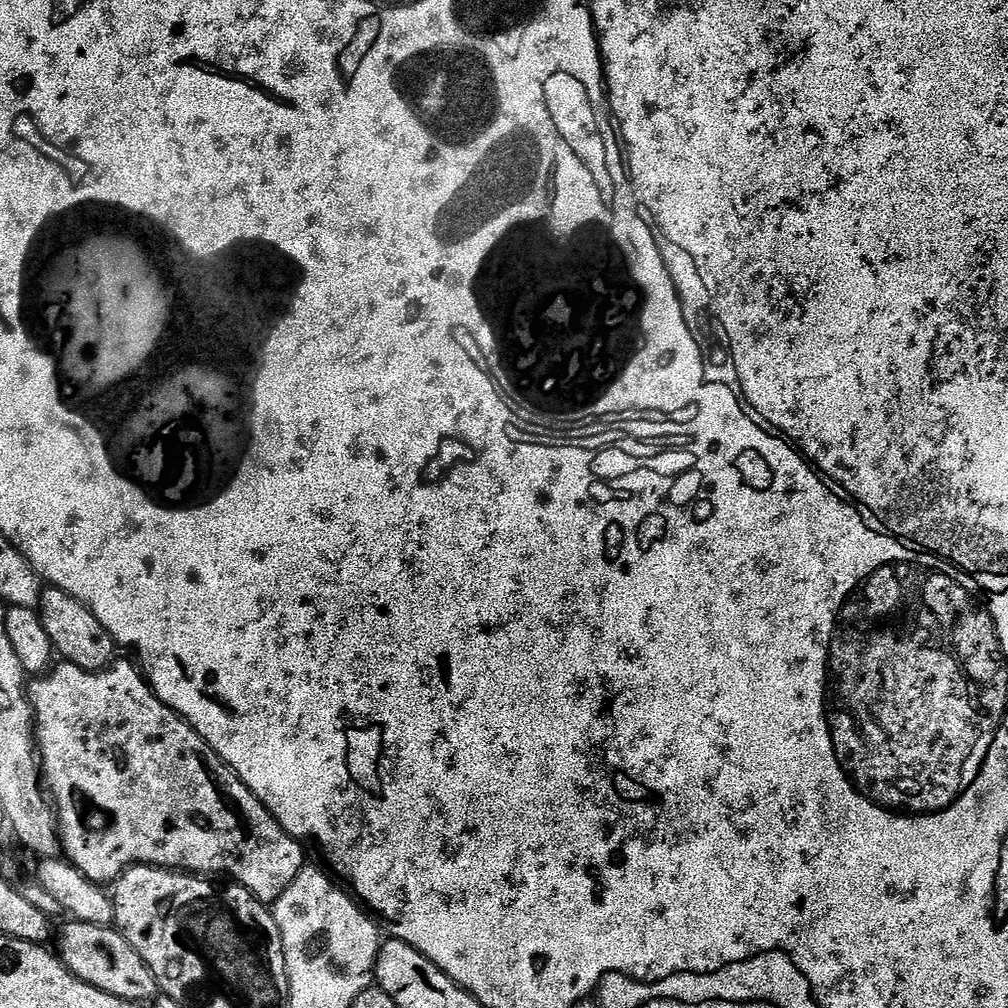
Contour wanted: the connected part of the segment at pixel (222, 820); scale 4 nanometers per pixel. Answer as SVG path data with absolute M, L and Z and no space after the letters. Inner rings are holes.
M117 659L102 672L82 670L73 664L60 662L44 675L35 677L26 688L28 700L32 704L34 743L38 749L38 764L42 769L43 783L54 805L60 846L68 863L73 864L87 880L92 880L93 883L101 886L111 885L120 879L120 875L127 868L135 868L137 864L148 864L151 868L170 868L189 874L203 874L208 878L229 876L227 878L229 881L240 884L254 893L259 903L275 905L277 898L290 886L290 882L294 882L294 878L298 878L300 871L306 867L305 845L290 834L286 834L281 824L268 813L268 808L264 803L232 773L232 769L209 748L208 743L173 708L167 708L159 700L152 691L151 684L142 675L141 669L131 659L130 661L119 660Z

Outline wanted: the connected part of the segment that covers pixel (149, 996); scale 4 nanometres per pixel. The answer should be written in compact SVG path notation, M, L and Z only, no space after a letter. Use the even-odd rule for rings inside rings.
M72 922L60 936L58 955L72 975L106 994L137 1002L157 999L156 979L154 974L150 974L150 966L142 962L138 950L134 950L134 946L130 946L130 942L126 942L126 938L115 927Z

